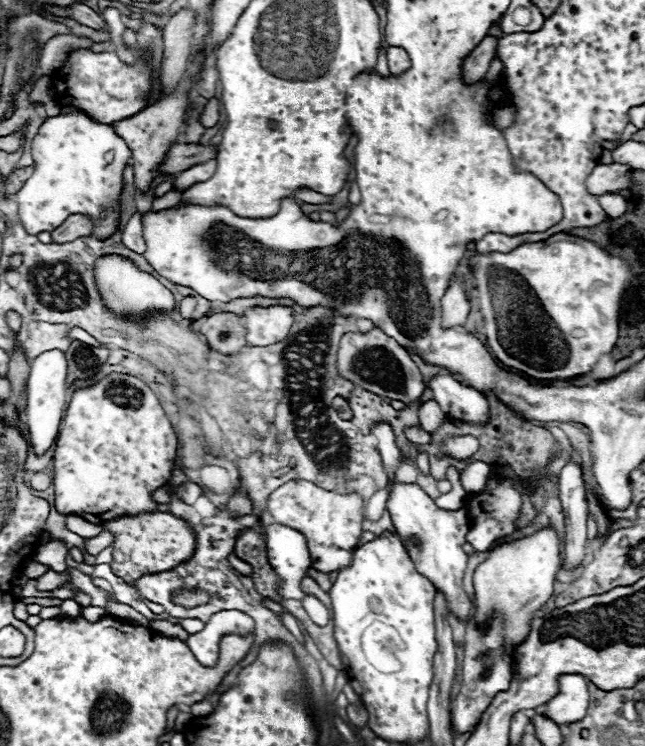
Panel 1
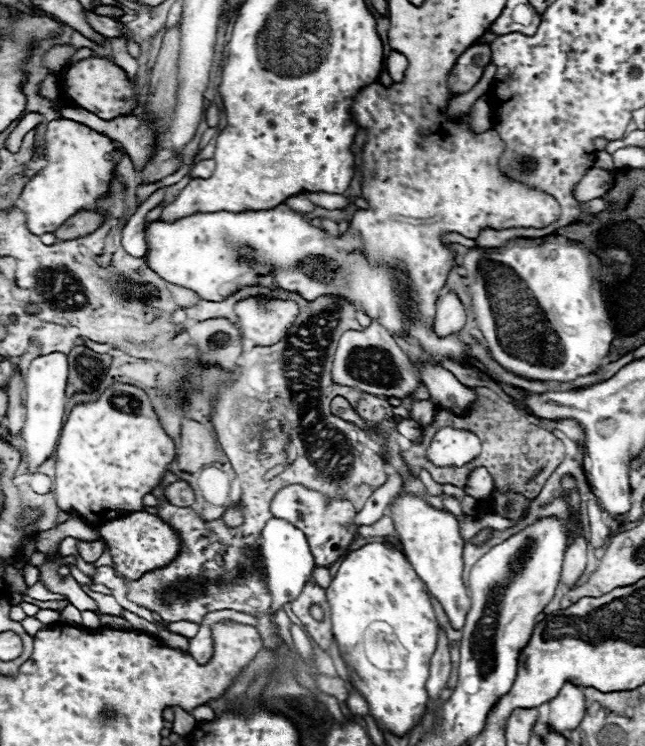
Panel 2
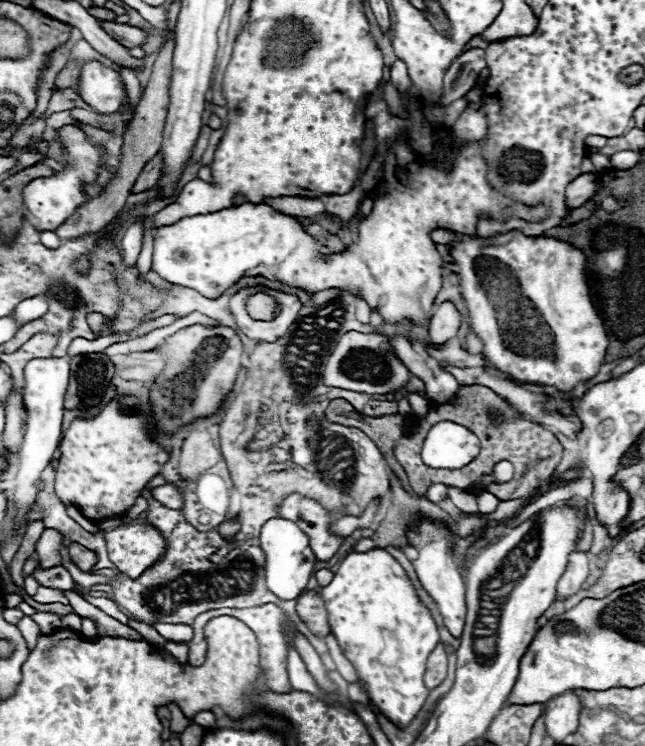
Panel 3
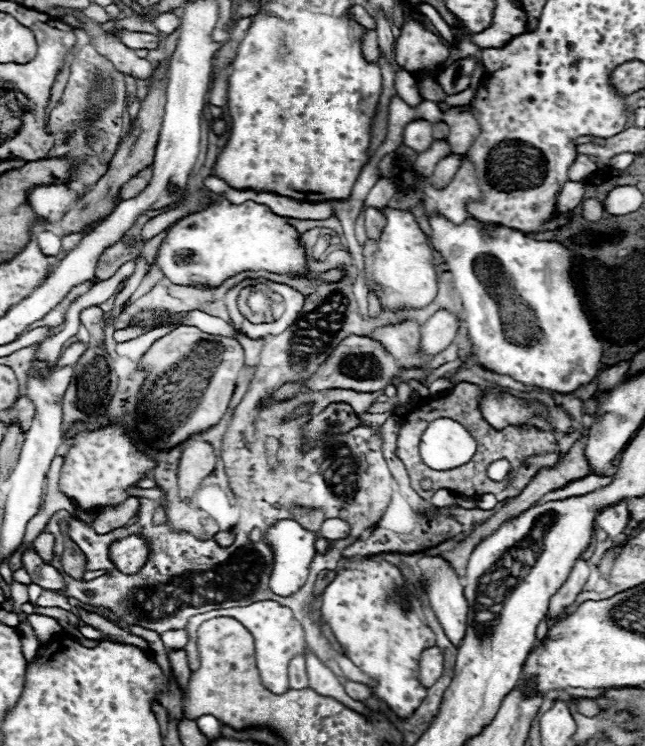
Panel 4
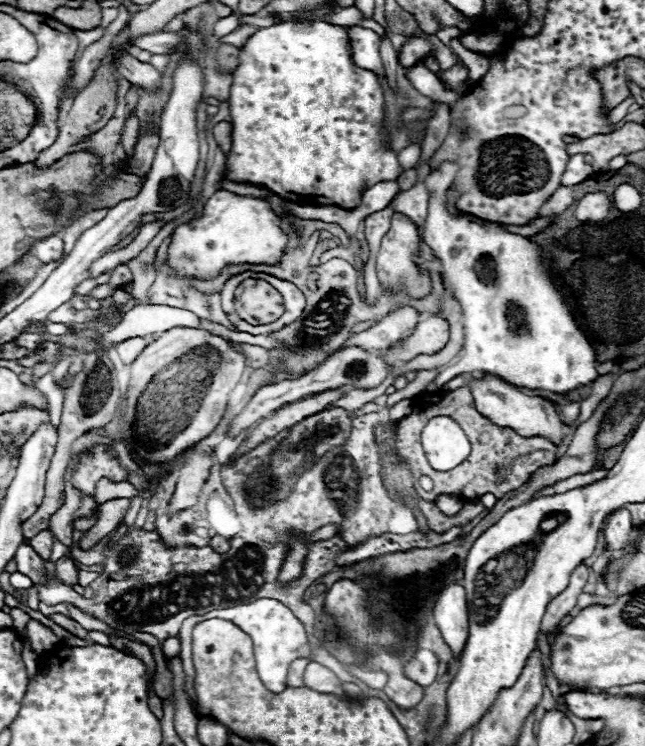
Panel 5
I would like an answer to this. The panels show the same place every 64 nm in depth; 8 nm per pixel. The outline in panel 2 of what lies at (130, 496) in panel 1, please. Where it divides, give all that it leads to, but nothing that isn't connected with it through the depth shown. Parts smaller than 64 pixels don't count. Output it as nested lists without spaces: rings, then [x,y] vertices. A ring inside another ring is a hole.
[[[116,382],[110,388],[106,388],[96,400],[76,404],[62,426],[54,450],[56,504],[64,512],[80,514],[92,526],[100,526],[128,512],[140,512],[144,510],[142,498],[162,482],[174,456],[176,456],[174,440],[164,432],[148,394],[134,384]]]

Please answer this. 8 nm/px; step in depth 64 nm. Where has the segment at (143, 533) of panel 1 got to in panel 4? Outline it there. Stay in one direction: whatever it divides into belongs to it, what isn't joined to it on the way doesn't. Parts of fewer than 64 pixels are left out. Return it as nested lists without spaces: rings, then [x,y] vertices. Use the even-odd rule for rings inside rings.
[[[130,534],[110,544],[110,560],[124,574],[136,574],[146,564],[148,554],[148,542],[140,534]]]

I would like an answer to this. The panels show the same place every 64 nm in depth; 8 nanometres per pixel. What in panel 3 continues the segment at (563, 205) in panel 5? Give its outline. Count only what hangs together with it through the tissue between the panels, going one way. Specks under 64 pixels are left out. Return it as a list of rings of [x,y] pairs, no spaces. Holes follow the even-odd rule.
[[[598,172],[596,174],[582,174],[580,178],[576,178],[574,182],[568,184],[568,188],[566,188],[566,202],[570,204],[570,208],[578,208],[586,200],[590,200],[596,194],[598,188],[600,188]]]

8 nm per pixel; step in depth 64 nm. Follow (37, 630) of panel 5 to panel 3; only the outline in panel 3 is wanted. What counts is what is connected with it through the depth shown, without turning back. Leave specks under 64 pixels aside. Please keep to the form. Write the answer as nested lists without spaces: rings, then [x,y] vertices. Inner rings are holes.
[[[36,612],[32,614],[32,620],[40,626],[40,632],[56,632],[58,628],[62,628],[60,616],[52,612]]]

